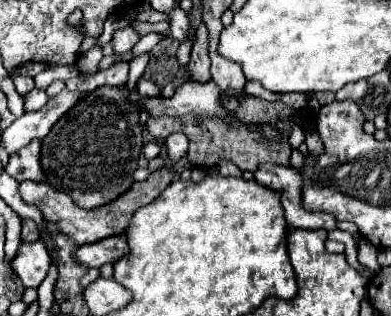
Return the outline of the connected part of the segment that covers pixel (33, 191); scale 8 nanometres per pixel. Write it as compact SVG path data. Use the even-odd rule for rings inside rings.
M163 168L163 170L157 170L157 172L151 172L151 176L143 182L135 182L123 196L119 196L117 200L113 200L111 204L107 206L101 206L101 208L95 208L95 210L85 210L81 206L77 206L69 194L65 192L57 192L53 190L49 184L35 184L35 182L21 182L19 184L19 192L21 192L21 198L27 202L27 204L33 204L37 206L43 216L49 220L49 222L55 222L63 234L67 234L71 240L75 240L77 244L93 244L93 242L99 242L103 238L109 238L109 236L123 236L127 226L129 226L129 220L133 216L133 212L141 206L147 206L151 204L153 200L159 198L159 194L171 184L173 180L173 170L169 168Z

